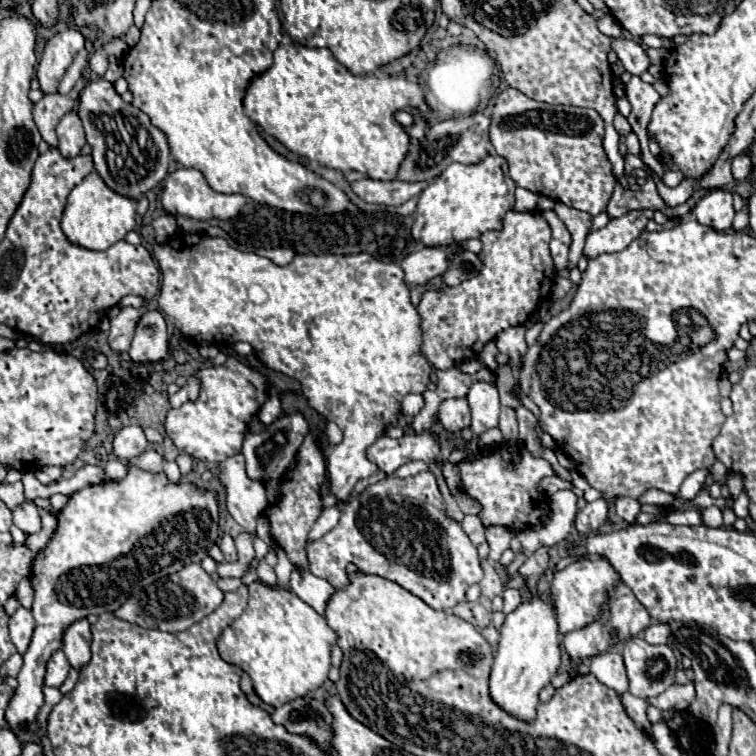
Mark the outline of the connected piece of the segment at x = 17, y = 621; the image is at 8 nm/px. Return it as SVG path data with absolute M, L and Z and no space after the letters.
M20 606L10 616L10 638L12 638L12 642L20 654L26 652L26 646L30 644L32 632L34 632L34 618L32 618L30 610Z

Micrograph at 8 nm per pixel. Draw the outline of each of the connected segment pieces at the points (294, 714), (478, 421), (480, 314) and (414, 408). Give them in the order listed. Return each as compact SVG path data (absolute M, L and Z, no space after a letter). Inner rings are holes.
M296 698L296 700L276 708L272 714L272 720L276 724L286 726L286 730L290 730L292 734L306 734L306 736L314 738L314 742L318 742L324 750L332 748L332 744L330 744L332 718L330 718L330 712L326 710L324 700Z
M476 380L468 394L468 404L472 410L472 430L474 436L480 436L484 430L498 426L498 414L500 414L500 402L498 402L498 390L492 382Z
M508 210L502 218L502 228L484 232L480 240L480 274L454 288L444 286L426 292L418 304L426 332L422 352L438 370L454 368L472 350L480 354L484 344L494 340L504 328L524 324L552 288L556 268L548 250L550 228L538 212Z
M408 394L404 398L404 402L402 402L402 412L414 416L414 414L418 414L422 410L422 406L424 406L424 398L420 394Z

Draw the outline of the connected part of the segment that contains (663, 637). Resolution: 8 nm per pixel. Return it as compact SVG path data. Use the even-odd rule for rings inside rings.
M652 624L644 630L644 638L650 644L666 644L670 636L670 626L668 624Z

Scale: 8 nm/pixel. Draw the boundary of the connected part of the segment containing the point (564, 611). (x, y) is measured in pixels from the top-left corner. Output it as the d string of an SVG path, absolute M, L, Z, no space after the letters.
M580 560L564 570L556 572L552 576L552 586L550 586L550 598L556 608L558 616L558 626L562 634L574 632L576 628L582 628L590 624L596 616L600 606L606 602L606 594L618 584L618 574L616 570L606 562L606 560Z

